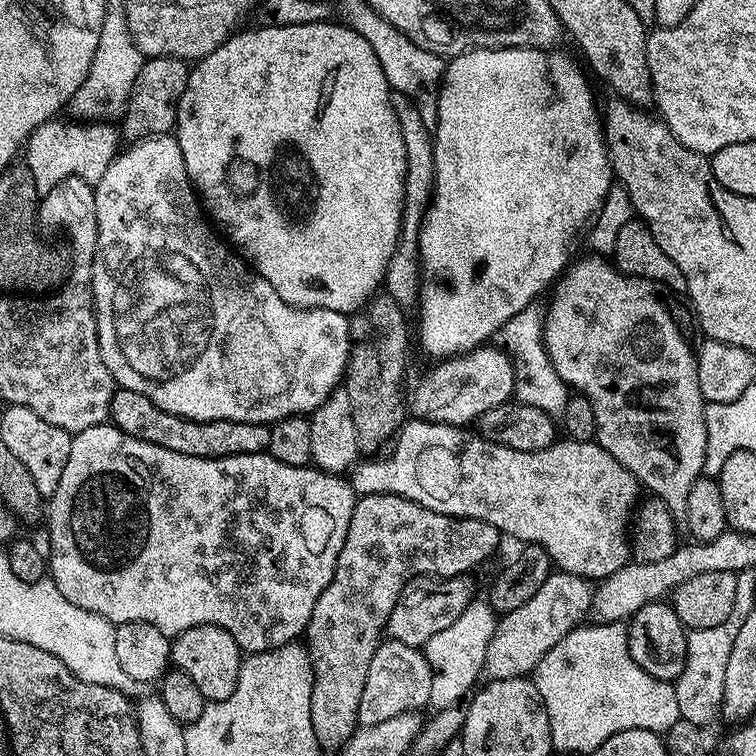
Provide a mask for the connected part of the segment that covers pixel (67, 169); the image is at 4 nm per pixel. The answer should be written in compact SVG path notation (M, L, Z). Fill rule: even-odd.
M51 120L32 132L24 147L24 163L34 177L37 195L43 196L68 177L82 178L93 186L112 164L120 150L120 132L105 121L58 122Z

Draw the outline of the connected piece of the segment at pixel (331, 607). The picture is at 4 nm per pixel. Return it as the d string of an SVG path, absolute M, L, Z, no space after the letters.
M393 492L357 499L338 566L334 566L334 578L318 594L306 629L312 663L310 722L325 753L339 753L360 724L358 702L362 702L362 690L366 690L370 658L382 642L390 610L394 610L394 602L398 602L408 581L413 576L464 576L471 568L486 563L500 540L501 532L490 522L438 514Z

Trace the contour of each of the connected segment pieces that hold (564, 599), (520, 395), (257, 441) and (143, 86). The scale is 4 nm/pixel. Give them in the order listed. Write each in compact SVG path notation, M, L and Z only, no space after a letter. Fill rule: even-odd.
M553 571L530 602L497 619L496 629L486 647L483 675L488 680L518 680L532 674L546 652L568 632L579 628L585 619L583 616L591 613L593 591L593 585L583 576Z
M538 304L524 308L510 322L503 325L498 333L499 345L504 348L517 367L515 399L528 406L545 410L554 418L563 417L570 395L569 385L562 382L544 346L545 311Z
M117 387L113 391L110 420L118 430L142 442L174 450L174 454L190 454L190 458L226 458L238 454L258 454L267 452L270 446L270 427L267 424L182 418L178 414L170 414L154 406L154 402L146 398L146 394L138 394L138 390L129 388Z
M173 56L145 59L129 95L127 107L122 113L122 136L125 141L128 139L128 142L135 142L147 140L149 136L166 136L175 129L178 102L186 90L189 71L189 65L185 61Z

